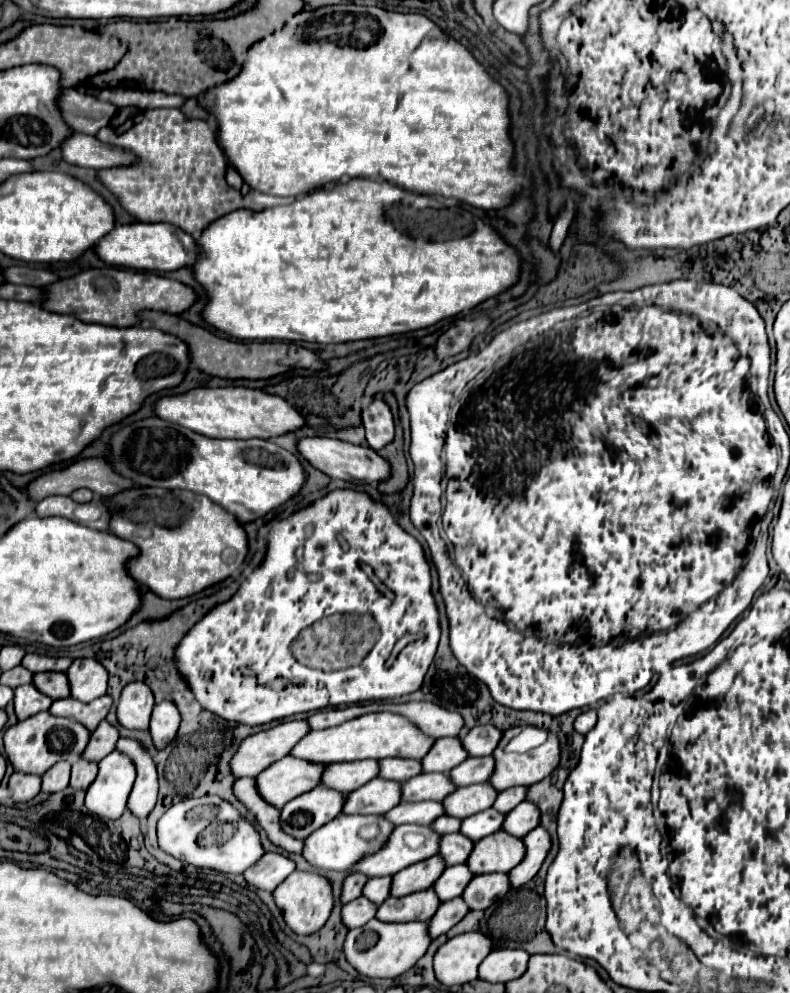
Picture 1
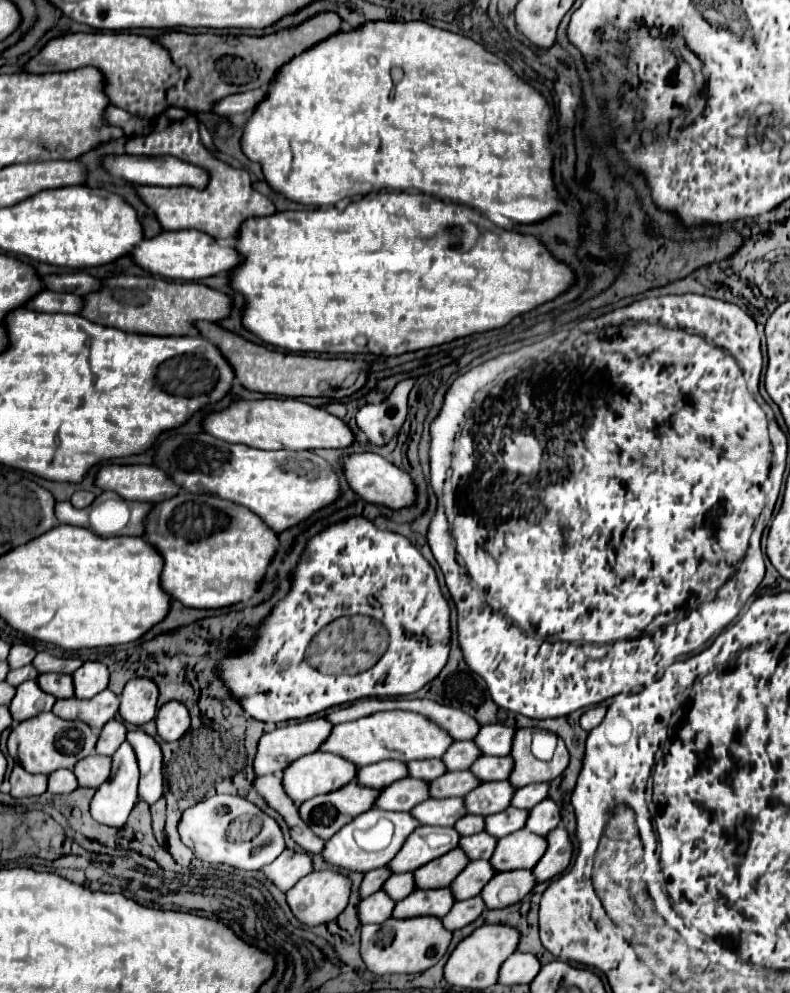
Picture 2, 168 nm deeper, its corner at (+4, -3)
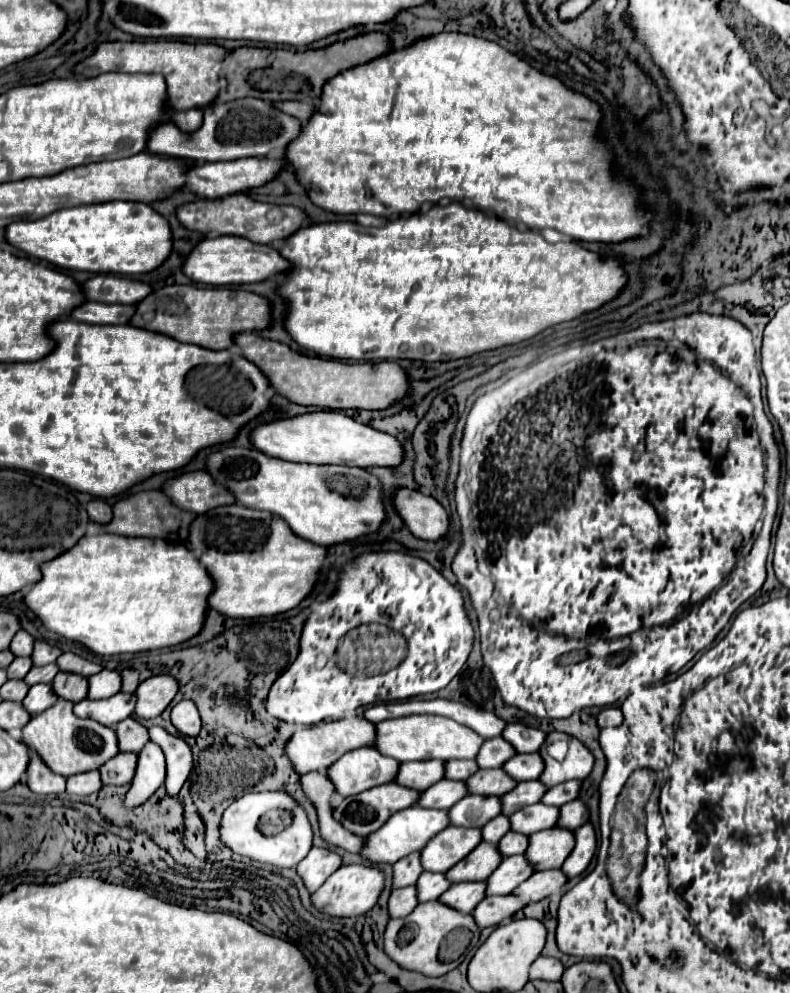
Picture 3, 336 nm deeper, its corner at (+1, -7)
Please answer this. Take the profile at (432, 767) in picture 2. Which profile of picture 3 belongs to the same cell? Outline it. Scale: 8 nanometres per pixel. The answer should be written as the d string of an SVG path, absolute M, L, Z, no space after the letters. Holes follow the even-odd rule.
M457 759L457 761L449 761L445 767L445 777L447 779L455 779L455 781L465 781L469 779L475 771L479 769L479 765L473 759Z

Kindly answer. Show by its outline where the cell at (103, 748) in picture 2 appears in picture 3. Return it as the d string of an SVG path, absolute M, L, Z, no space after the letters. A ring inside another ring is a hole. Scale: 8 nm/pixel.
M129 717L121 723L117 723L117 737L119 737L119 749L121 751L141 751L145 747L147 739L147 727L141 725L137 719Z

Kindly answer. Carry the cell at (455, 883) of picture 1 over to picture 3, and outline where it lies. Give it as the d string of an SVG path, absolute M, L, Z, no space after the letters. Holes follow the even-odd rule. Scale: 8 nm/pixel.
M525 855L507 857L499 865L499 869L487 879L487 895L509 895L519 883L527 881L533 873L535 869Z

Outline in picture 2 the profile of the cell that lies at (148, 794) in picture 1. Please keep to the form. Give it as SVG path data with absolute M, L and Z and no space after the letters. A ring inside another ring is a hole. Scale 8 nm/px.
M140 729L128 731L126 741L132 745L140 767L138 799L154 805L162 797L162 751L158 743Z

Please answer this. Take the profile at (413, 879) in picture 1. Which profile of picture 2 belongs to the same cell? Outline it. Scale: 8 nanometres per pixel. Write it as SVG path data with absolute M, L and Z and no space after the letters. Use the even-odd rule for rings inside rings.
M452 849L448 855L442 855L440 859L434 859L432 863L426 863L420 867L416 875L416 889L440 889L448 887L450 881L466 867L468 859L462 851Z

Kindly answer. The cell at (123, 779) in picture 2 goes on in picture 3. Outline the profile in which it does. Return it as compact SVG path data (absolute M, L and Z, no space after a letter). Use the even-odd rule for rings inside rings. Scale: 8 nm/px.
M147 743L139 751L137 773L125 797L125 805L137 807L143 801L147 801L147 797L151 797L157 791L157 787L163 785L165 775L167 775L167 761L163 761L161 747L157 743Z

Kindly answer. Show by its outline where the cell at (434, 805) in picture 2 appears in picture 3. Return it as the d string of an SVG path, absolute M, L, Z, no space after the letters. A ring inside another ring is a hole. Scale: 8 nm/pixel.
M469 795L449 809L451 823L463 827L483 827L497 815L501 815L501 799L485 795Z

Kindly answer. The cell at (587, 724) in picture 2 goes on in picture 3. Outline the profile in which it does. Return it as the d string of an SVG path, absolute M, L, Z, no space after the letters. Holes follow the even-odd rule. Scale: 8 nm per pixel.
M605 707L597 715L597 723L599 723L599 727L615 727L615 725L623 723L623 713L619 707Z

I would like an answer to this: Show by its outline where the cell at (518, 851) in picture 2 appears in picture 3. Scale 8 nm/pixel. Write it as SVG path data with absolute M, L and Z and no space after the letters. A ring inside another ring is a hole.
M553 827L531 835L525 855L539 871L559 869L563 865L563 859L567 859L571 853L571 847L575 847L573 831L565 827Z

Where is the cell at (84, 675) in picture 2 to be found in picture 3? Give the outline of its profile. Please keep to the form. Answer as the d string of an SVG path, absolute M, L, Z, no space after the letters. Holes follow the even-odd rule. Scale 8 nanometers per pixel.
M103 669L101 673L95 673L89 677L89 697L91 699L105 699L113 697L121 691L121 673Z

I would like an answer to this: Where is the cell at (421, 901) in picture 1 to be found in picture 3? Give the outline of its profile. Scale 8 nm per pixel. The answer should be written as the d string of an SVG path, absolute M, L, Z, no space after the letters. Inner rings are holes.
M469 881L469 883L455 883L455 887L451 887L447 891L447 895L439 897L439 901L447 903L449 907L455 907L457 911L463 913L471 913L479 901L485 899L485 881Z

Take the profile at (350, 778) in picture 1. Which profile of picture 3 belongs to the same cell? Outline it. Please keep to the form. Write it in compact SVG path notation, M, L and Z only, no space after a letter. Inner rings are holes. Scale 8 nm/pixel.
M441 759L409 761L409 763L403 763L403 767L399 769L395 781L399 785L425 791L425 787L431 787L433 783L437 783L445 777L443 775L445 765L447 765L447 761L441 761Z

